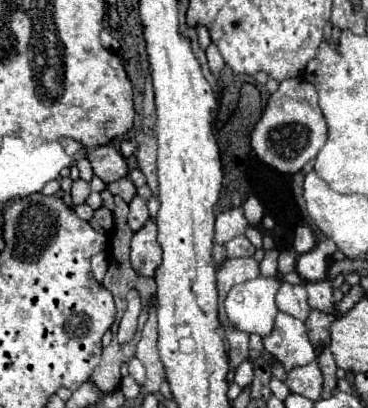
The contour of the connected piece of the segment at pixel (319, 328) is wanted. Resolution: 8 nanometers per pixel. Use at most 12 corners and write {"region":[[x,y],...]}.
{"region":[[309,313],[305,327],[315,349],[329,345],[335,315]]}

